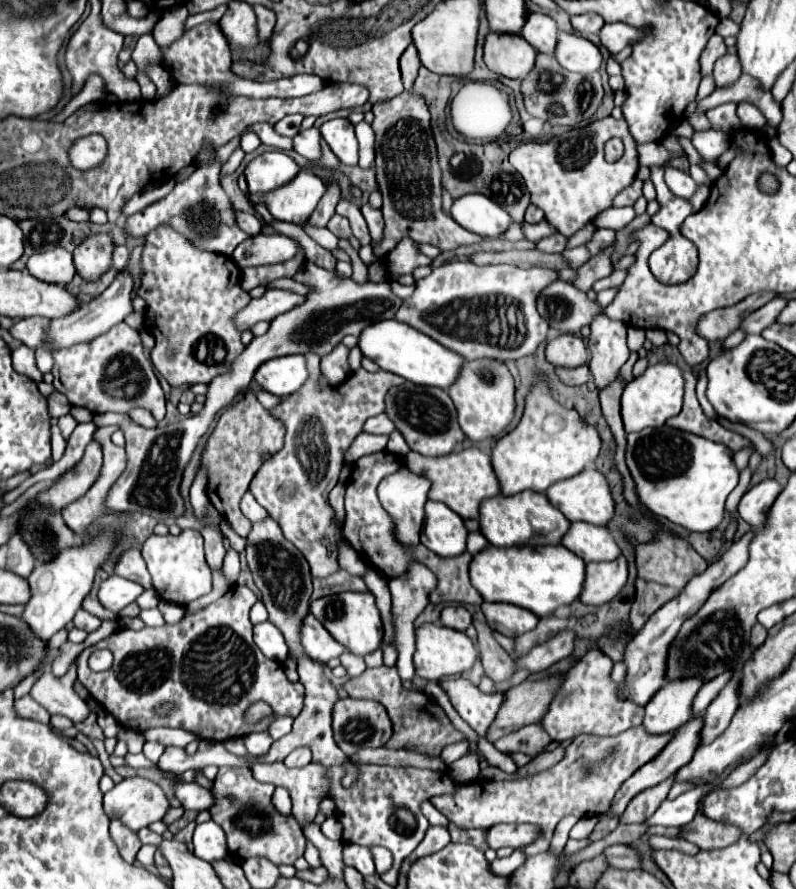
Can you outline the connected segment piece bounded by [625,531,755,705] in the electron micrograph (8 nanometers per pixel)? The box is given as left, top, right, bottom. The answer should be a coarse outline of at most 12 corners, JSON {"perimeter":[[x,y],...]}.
{"perimeter":[[755,531],[705,573],[629,641],[625,697],[637,705],[665,685],[667,645],[709,593],[749,559]]}

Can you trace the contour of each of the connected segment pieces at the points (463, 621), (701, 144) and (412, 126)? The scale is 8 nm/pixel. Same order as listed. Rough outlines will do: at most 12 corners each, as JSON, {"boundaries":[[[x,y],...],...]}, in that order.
{"boundaries":[[[463,605],[441,611],[441,623],[455,631],[471,625],[471,613]],[[695,131],[691,143],[711,181],[722,174],[715,159],[729,148],[725,133]],[[425,99],[373,105],[385,255],[403,239],[443,251],[483,237],[441,209]]]}

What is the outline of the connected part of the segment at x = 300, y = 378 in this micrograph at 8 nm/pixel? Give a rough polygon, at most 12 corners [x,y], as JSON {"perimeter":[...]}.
{"perimeter":[[303,355],[265,361],[253,383],[277,397],[295,393],[307,379]]}

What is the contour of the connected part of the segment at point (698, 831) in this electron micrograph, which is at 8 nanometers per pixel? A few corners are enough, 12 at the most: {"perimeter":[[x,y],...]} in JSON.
{"perimeter":[[703,799],[679,835],[699,849],[719,849],[739,839],[733,825],[703,815]]}

